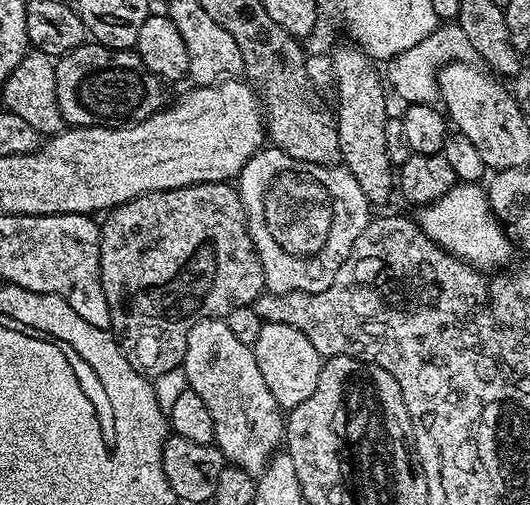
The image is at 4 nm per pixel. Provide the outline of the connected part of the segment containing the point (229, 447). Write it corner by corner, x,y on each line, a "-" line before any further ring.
199,319
196,325
192,325
192,333
188,333
188,349
181,369
186,374
189,390
196,392
200,401
208,405
208,413
212,413
213,444
222,451
227,464
244,469
255,477
261,475
283,446
284,411
278,406
276,397
268,393
268,385
264,385
264,376
260,374
260,365
256,365
253,347
239,341
229,331
225,319

